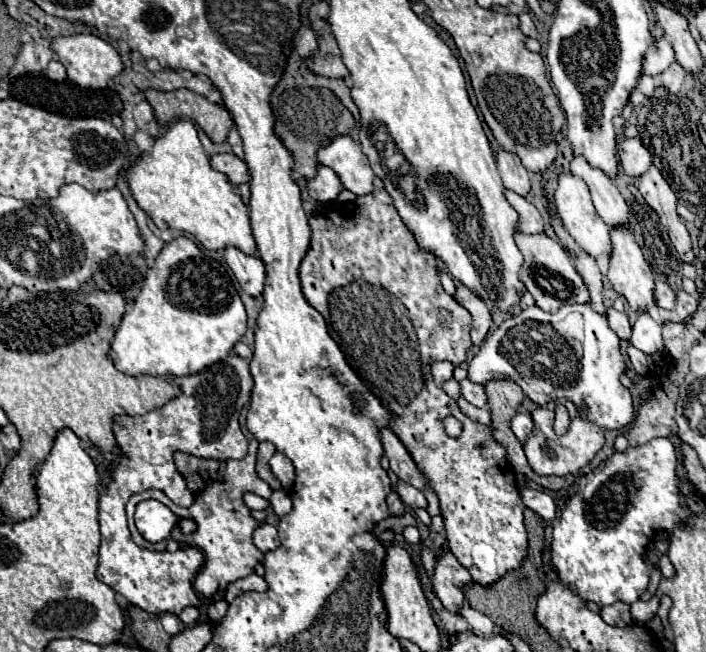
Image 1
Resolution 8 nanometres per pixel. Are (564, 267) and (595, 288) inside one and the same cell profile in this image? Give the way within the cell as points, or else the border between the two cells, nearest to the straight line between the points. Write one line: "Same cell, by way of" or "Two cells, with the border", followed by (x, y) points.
Two cells, with the border (559, 241), (565, 247), (565, 250), (573, 256), (576, 271), (580, 272), (584, 283), (587, 283), (591, 295), (589, 303)

